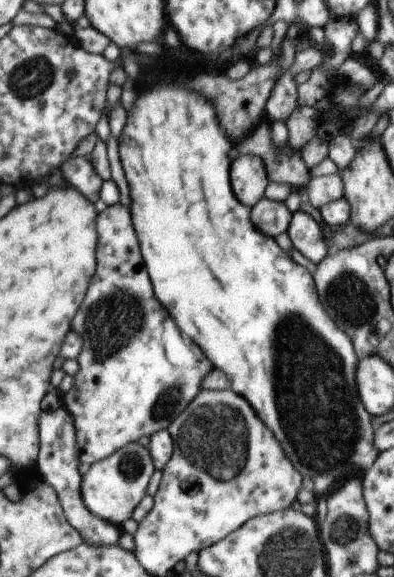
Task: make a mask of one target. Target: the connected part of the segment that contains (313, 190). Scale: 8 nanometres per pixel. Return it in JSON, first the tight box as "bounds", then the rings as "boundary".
{"bounds":[303,174,343,209],"boundary":[[[340,174],[320,175],[311,177],[305,184],[303,199],[319,209],[343,196],[343,180]]]}

